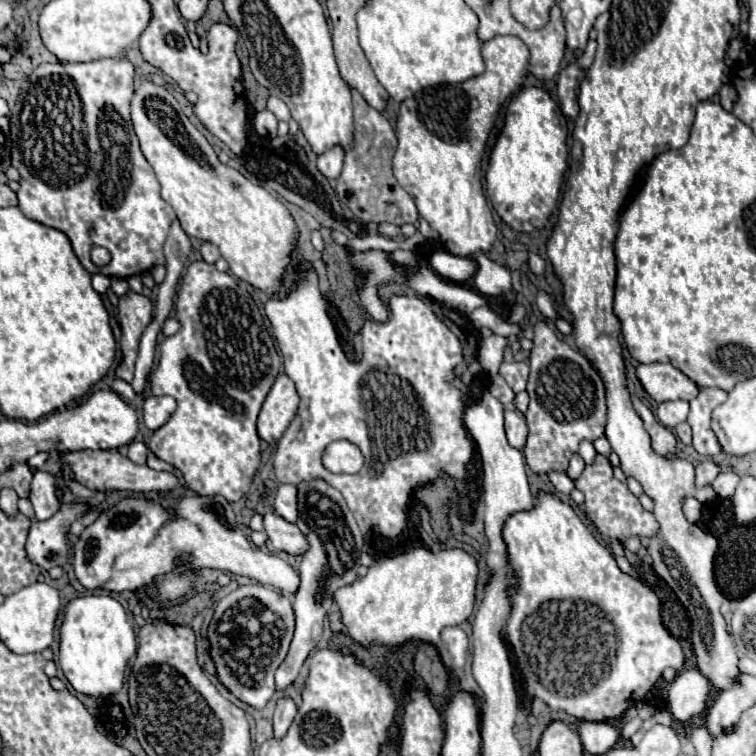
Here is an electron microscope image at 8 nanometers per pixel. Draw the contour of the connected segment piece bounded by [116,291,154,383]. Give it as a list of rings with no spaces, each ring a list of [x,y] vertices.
[[[128,291],[124,297],[120,297],[118,309],[120,309],[118,315],[120,315],[120,327],[122,327],[120,347],[122,347],[124,359],[116,369],[116,377],[130,383],[134,377],[134,361],[138,357],[140,337],[154,317],[152,301],[150,301],[150,297],[142,295],[142,293]]]

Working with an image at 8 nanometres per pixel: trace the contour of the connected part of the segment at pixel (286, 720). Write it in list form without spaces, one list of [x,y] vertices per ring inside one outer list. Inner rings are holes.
[[[282,697],[276,703],[276,711],[274,711],[274,735],[282,737],[286,735],[290,723],[294,721],[296,715],[296,703],[292,701],[292,697]]]

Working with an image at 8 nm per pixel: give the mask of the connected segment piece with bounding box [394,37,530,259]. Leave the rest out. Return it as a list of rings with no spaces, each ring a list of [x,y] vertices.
[[[494,37],[482,43],[482,57],[486,63],[484,75],[458,85],[436,85],[432,93],[422,91],[418,93],[420,99],[418,97],[406,99],[400,105],[398,127],[396,127],[398,149],[394,153],[394,175],[398,183],[414,199],[420,217],[426,219],[434,231],[438,231],[440,239],[444,241],[446,249],[452,255],[472,257],[472,259],[476,259],[480,253],[490,251],[496,241],[497,228],[492,211],[488,209],[482,193],[480,167],[486,151],[486,141],[490,131],[494,129],[500,107],[512,93],[516,93],[524,85],[524,79],[528,75],[530,51],[518,37]]]

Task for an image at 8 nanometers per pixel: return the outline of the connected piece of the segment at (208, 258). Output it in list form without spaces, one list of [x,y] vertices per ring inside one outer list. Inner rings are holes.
[[[210,241],[202,243],[202,247],[200,247],[200,253],[202,253],[202,259],[204,259],[206,263],[216,263],[216,259],[220,257],[220,251],[218,251],[218,247],[216,247],[214,243],[210,243]]]

